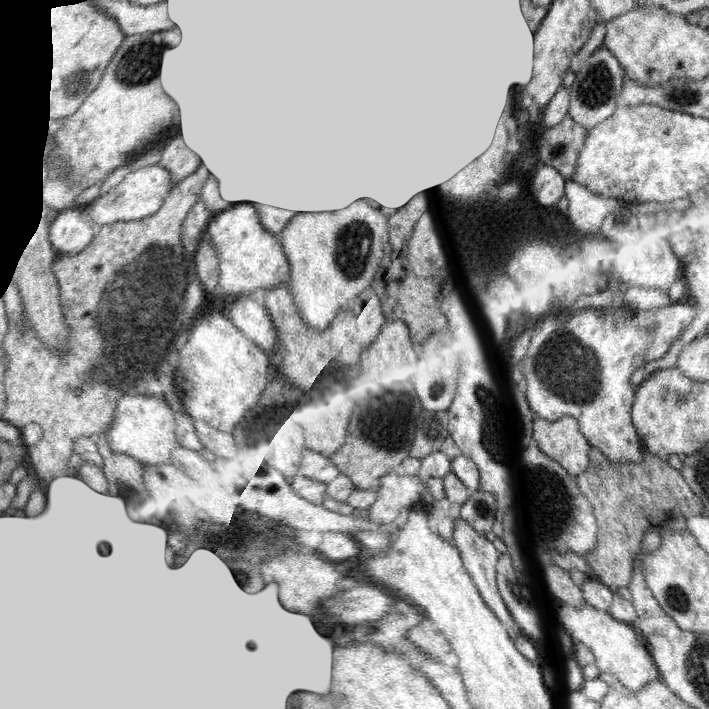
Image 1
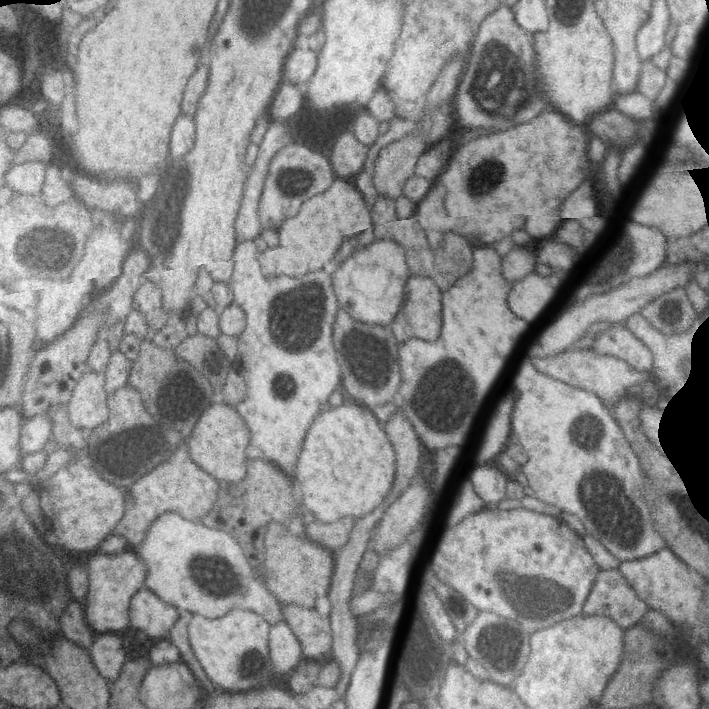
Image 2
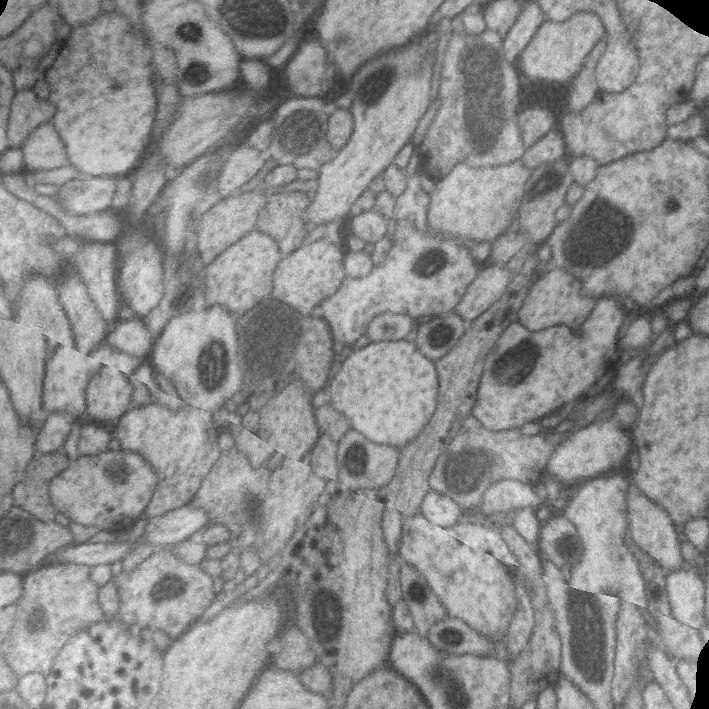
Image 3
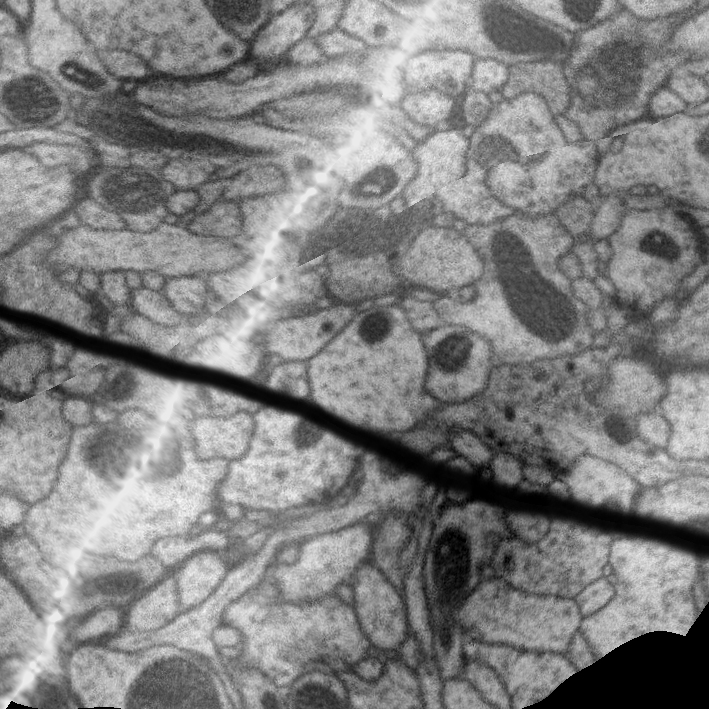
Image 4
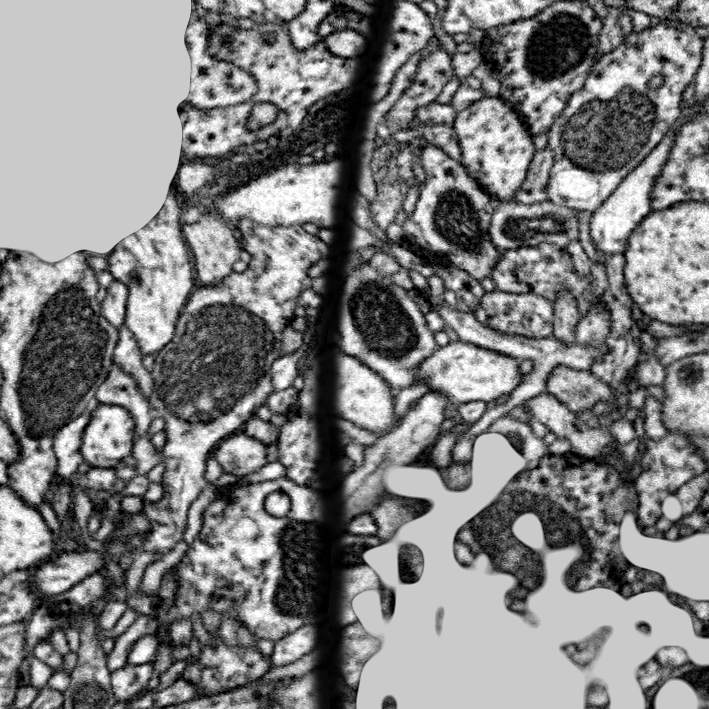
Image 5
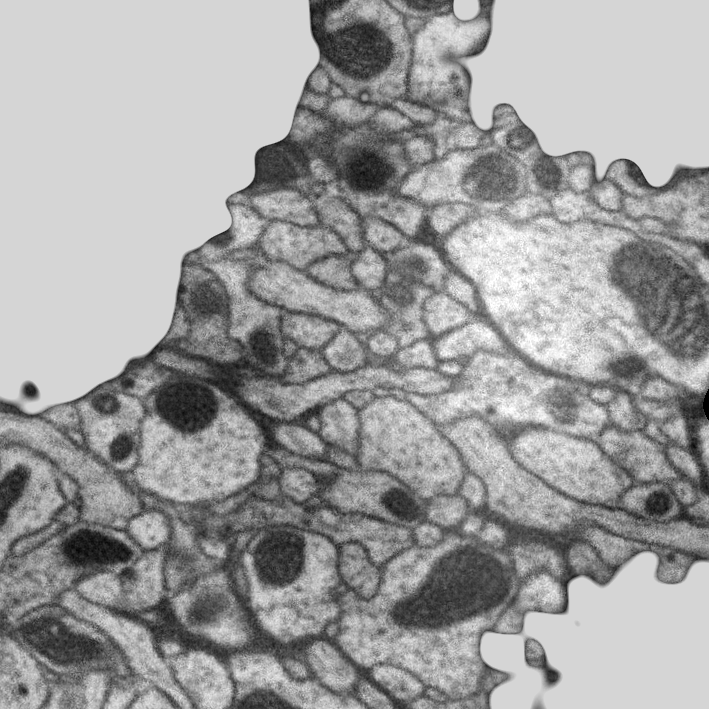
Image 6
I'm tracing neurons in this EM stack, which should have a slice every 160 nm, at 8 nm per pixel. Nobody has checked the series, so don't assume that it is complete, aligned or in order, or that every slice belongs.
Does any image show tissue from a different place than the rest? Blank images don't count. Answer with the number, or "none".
5

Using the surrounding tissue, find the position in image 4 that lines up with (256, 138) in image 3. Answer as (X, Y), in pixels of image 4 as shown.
(153, 161)

